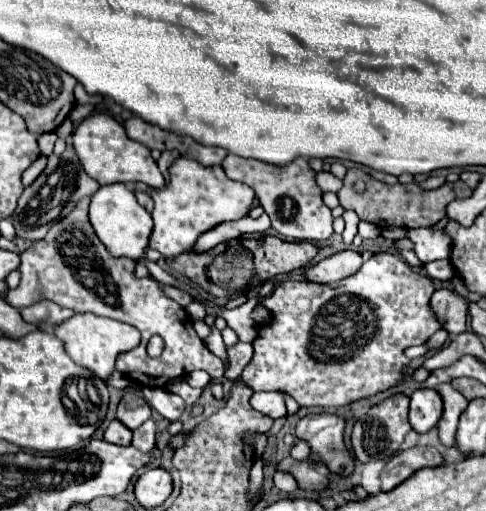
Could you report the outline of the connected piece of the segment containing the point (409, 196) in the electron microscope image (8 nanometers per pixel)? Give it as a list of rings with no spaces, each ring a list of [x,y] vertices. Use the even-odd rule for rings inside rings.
[[[350,168],[344,176],[344,186],[338,192],[338,198],[340,198],[342,208],[354,210],[360,216],[360,220],[366,220],[366,222],[372,222],[372,224],[378,224],[378,226],[382,226],[382,222],[384,222],[386,226],[422,228],[422,226],[432,226],[446,216],[448,202],[452,198],[458,198],[456,192],[460,192],[460,196],[462,196],[462,190],[458,186],[460,184],[448,184],[446,182],[444,186],[440,186],[438,190],[432,190],[432,192],[420,190],[420,186],[416,182],[390,186],[390,184],[384,184],[384,182],[372,178],[368,172],[364,172],[360,168]],[[356,180],[362,180],[366,184],[362,194],[354,192],[354,182]]]

